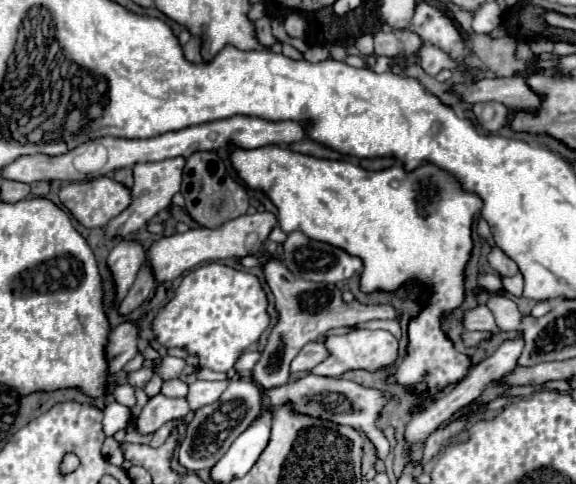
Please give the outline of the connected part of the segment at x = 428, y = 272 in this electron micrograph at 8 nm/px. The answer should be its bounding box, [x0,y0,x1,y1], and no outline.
[228,145,482,399]

